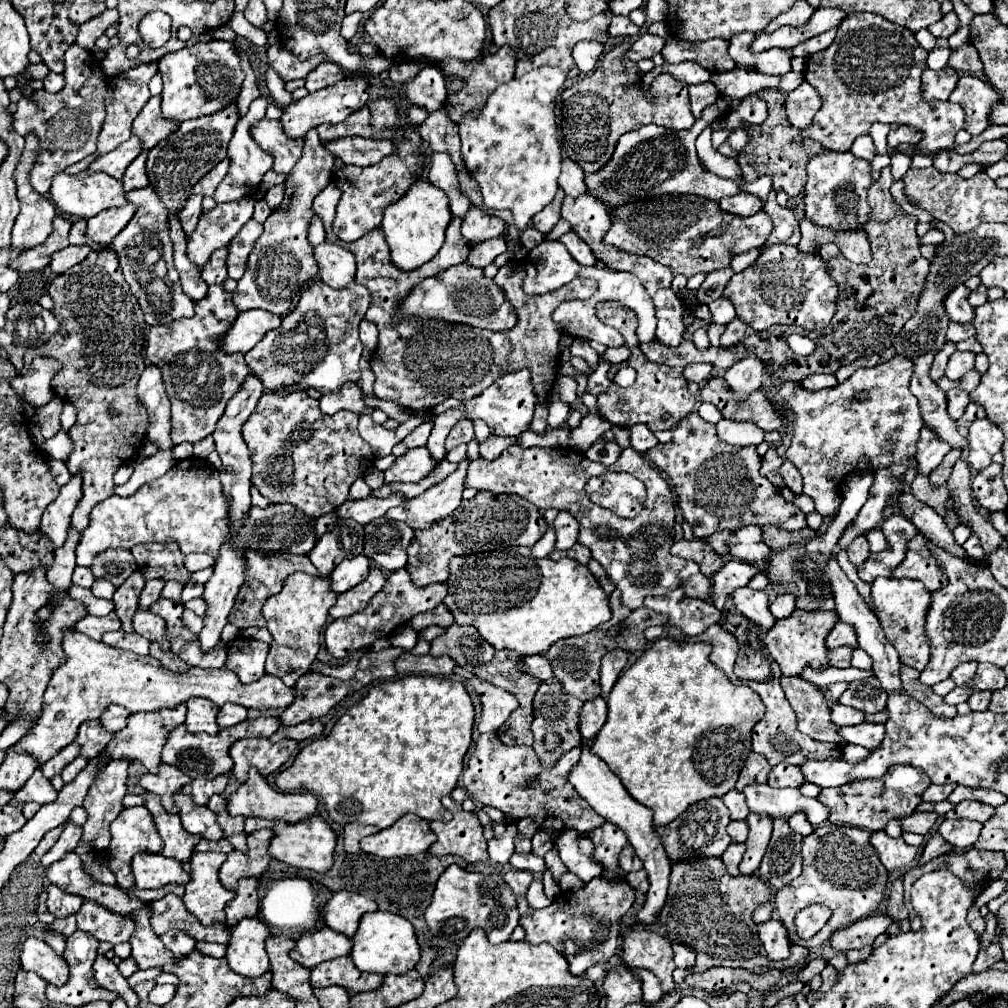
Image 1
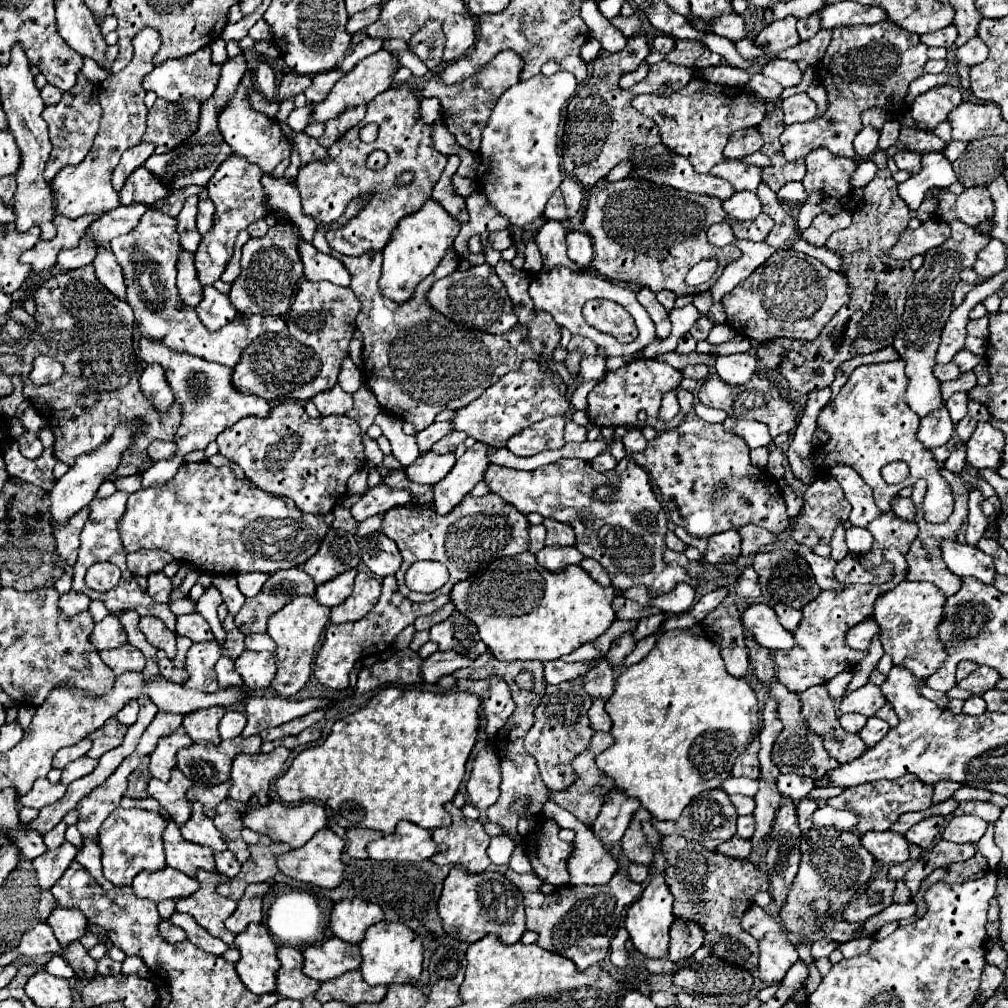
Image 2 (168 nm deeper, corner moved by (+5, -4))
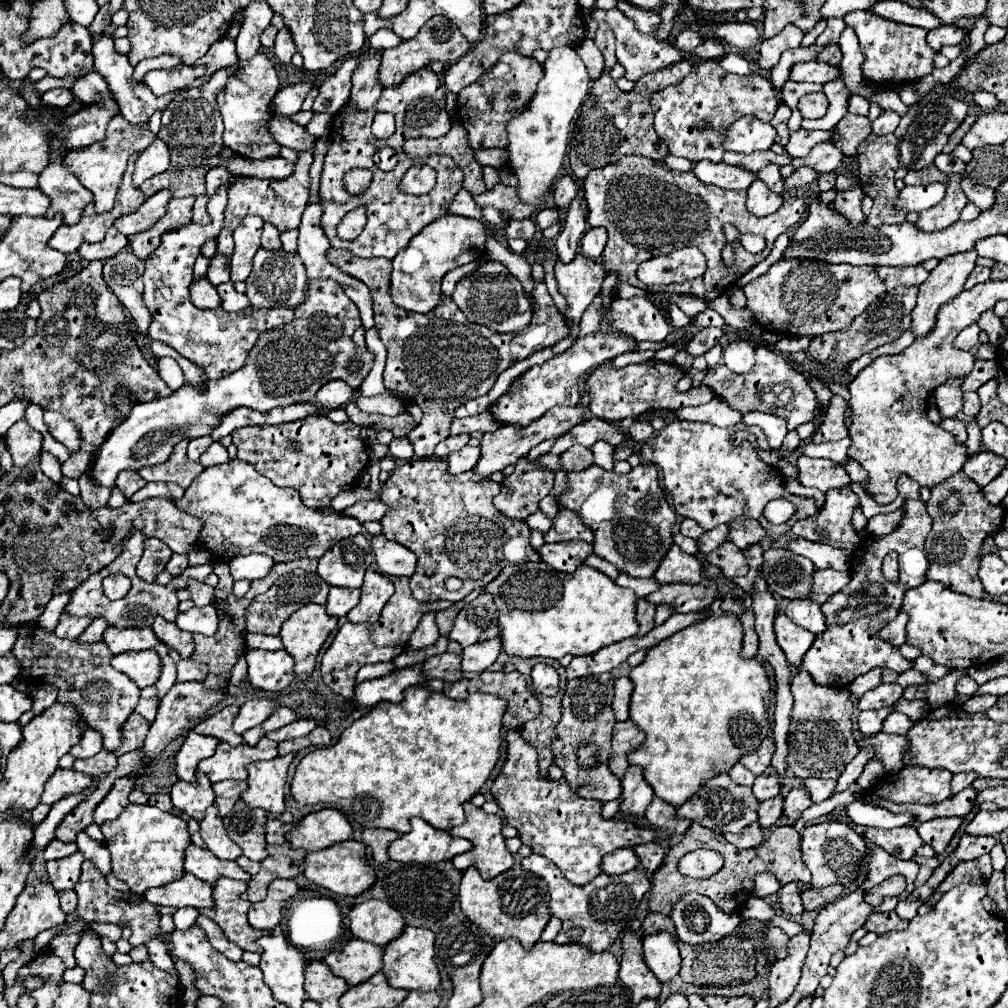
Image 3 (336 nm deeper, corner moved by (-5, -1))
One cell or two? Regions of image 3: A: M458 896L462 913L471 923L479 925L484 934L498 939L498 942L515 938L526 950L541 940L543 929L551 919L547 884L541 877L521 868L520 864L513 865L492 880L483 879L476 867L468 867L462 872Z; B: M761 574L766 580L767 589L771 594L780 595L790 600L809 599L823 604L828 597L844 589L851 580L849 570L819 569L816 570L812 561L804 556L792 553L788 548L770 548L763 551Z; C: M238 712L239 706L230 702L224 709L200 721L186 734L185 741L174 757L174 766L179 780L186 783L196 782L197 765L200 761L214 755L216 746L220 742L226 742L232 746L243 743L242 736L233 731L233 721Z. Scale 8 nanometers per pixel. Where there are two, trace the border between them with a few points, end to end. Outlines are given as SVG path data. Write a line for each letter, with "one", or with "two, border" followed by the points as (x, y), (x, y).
A: one
B: two, border (817, 570), (812, 575), (809, 598)
C: two, border (193, 731), (215, 736), (221, 741)

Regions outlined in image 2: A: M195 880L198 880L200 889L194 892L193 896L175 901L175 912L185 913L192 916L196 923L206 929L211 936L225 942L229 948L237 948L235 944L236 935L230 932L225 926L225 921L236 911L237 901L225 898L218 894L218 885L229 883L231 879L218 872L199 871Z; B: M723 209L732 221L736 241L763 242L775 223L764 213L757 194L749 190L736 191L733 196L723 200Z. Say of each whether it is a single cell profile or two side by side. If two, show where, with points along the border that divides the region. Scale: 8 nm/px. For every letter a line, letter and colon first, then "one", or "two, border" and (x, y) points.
A: one
B: two, border (762, 210), (753, 218), (732, 221)

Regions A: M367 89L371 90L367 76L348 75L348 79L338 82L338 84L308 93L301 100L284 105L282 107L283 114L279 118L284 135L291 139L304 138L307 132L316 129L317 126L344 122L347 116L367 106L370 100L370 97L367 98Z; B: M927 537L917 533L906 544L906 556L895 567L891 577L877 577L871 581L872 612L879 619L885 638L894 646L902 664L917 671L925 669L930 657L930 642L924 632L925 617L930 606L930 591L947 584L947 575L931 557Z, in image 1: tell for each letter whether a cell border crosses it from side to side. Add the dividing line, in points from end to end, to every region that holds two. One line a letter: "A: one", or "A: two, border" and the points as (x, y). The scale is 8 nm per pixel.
A: one
B: two, border (891, 577), (916, 579), (929, 591)

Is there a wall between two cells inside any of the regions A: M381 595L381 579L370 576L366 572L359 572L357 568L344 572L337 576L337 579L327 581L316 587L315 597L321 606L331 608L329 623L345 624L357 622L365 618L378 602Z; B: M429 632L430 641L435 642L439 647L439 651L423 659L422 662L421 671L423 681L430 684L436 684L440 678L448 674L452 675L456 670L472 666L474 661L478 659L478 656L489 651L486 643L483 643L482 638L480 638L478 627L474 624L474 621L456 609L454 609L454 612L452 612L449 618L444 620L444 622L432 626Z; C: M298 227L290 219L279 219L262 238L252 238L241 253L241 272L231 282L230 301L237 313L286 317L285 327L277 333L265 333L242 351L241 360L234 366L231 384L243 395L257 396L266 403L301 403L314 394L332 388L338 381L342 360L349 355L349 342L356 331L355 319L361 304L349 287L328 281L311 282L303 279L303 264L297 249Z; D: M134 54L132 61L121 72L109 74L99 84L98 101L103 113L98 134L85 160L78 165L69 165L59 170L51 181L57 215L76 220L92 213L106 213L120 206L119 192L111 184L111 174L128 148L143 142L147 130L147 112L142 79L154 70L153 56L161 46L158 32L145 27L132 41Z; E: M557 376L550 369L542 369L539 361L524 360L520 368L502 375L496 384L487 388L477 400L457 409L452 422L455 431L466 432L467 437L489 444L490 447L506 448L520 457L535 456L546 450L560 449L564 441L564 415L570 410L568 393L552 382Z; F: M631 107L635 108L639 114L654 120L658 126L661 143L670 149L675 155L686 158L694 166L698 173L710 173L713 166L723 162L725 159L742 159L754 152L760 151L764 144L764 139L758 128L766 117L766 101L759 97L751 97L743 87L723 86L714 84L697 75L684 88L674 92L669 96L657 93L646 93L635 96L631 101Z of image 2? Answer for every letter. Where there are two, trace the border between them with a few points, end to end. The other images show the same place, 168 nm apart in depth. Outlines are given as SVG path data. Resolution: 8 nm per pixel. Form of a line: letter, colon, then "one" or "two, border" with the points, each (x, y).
A: two, border (358, 570), (354, 576), (351, 593), (339, 604), (331, 608)
B: two, border (439, 651), (453, 650), (475, 660)
C: two, border (303, 279), (297, 285), (287, 316)
D: one
E: two, border (563, 417), (561, 415), (545, 417), (525, 427), (515, 434), (506, 443), (506, 446)
F: two, border (754, 127), (738, 128), (727, 138), (722, 150), (724, 159)

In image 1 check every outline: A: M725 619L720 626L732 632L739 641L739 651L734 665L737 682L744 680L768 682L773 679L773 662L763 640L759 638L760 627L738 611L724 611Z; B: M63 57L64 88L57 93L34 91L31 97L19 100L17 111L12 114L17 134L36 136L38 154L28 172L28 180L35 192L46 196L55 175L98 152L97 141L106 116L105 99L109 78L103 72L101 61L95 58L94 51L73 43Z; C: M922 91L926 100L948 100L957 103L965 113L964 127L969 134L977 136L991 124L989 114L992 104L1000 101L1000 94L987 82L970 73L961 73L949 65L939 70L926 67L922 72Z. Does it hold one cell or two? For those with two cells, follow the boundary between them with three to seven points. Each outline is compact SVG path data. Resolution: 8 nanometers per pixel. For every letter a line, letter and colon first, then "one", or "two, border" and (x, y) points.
A: one
B: one
C: two, border (962, 73), (950, 92), (949, 98)

